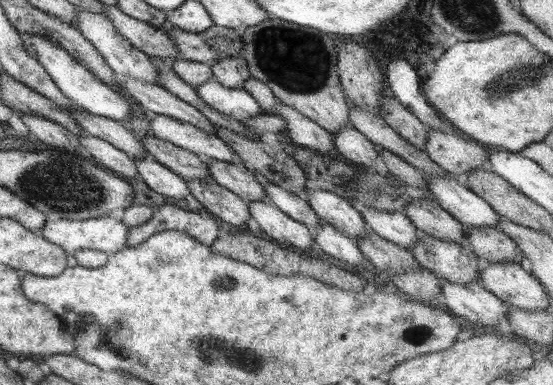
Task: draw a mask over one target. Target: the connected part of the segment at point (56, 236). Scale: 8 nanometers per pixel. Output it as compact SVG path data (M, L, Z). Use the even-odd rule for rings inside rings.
M110 217L87 220L46 220L40 233L43 238L58 244L64 251L100 250L108 254L127 247L129 227Z

